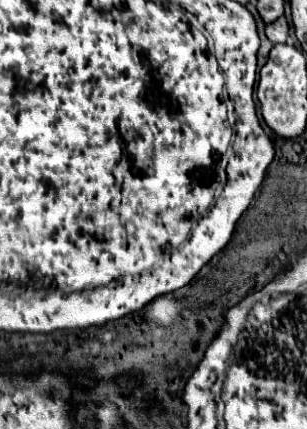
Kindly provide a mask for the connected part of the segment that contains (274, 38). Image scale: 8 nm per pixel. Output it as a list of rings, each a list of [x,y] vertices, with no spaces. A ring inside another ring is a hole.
[[[281,16],[281,18],[279,18],[279,20],[275,20],[273,24],[267,24],[267,28],[265,28],[265,34],[267,34],[267,38],[269,38],[273,44],[281,44],[281,42],[287,42],[289,26],[287,26],[285,18]]]

